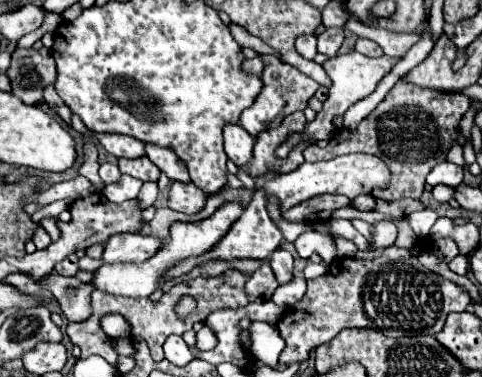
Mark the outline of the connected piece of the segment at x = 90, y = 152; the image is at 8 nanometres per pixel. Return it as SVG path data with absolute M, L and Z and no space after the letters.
M89 141L83 147L83 165L79 167L79 173L89 179L94 185L97 185L97 187L103 188L104 185L99 177L98 170L97 147L95 147L95 143Z

